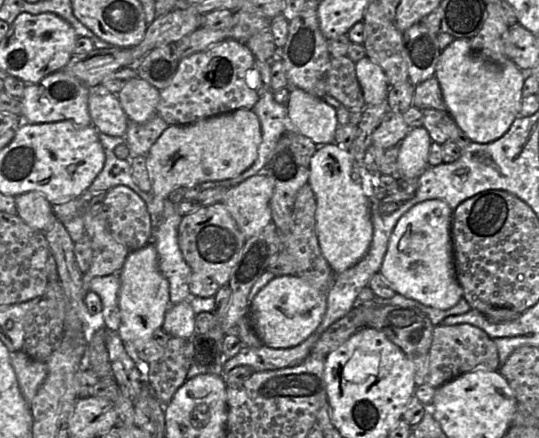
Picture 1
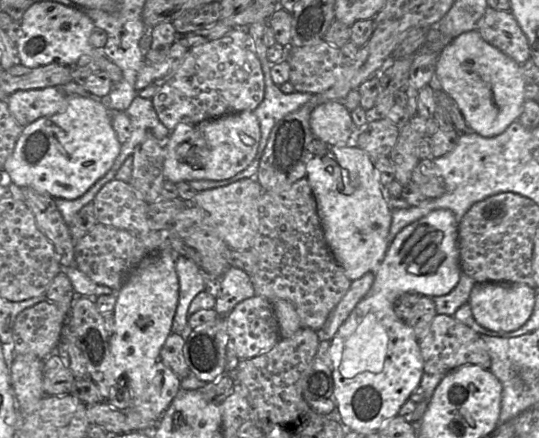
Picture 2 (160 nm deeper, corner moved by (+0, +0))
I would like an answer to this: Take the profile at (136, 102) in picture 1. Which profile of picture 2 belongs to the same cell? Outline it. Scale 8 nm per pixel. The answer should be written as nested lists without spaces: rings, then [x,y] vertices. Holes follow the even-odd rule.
[[[42,1],[25,11],[20,24],[21,36],[15,46],[20,64],[28,68],[49,64],[74,65],[87,55],[98,61],[101,71],[108,74],[113,84],[122,80],[122,70],[107,57],[104,47],[90,45],[89,37],[96,27],[85,13],[55,1]]]

